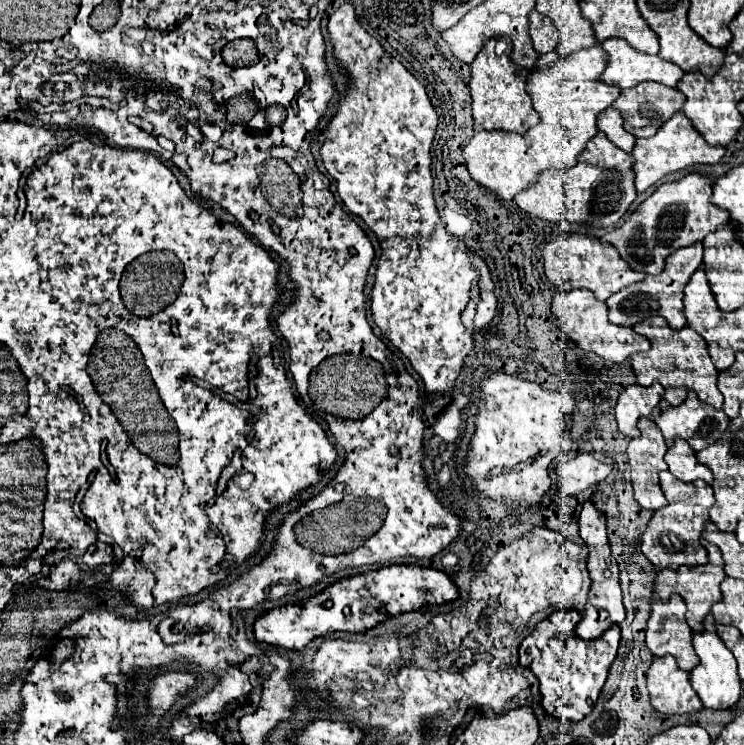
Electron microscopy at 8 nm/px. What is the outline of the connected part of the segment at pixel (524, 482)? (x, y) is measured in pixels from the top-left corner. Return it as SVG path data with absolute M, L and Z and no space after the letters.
M494 372L482 380L476 432L470 442L466 474L482 494L504 498L518 512L536 506L550 488L548 466L562 452L562 440L576 404L575 392L548 392L540 384Z

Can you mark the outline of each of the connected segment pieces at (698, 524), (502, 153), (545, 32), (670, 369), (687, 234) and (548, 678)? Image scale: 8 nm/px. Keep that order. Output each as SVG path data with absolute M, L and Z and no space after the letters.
M668 470L660 474L660 486L666 494L668 504L654 512L648 522L646 532L642 534L642 554L656 566L656 568L672 568L678 566L702 566L708 562L706 550L700 544L700 534L708 522L708 510L714 502L710 484L696 480L696 482L680 482Z
M594 44L586 50L558 58L552 66L530 72L526 78L526 90L530 92L534 108L540 114L540 122L522 136L500 130L476 130L472 140L462 150L472 180L496 192L500 198L512 200L518 192L528 190L542 170L566 170L574 166L586 142L598 134L598 114L620 94L616 86L606 86L598 80L604 64L606 52L602 46Z
M538 12L530 14L530 36L540 54L546 54L558 46L558 30L554 30L554 22Z
M652 316L634 326L634 330L650 340L650 350L648 352L636 352L630 356L632 370L636 374L636 382L640 386L650 386L652 382L660 382L664 386L662 398L670 402L672 406L678 406L684 402L686 392L694 390L698 398L712 408L722 408L722 394L716 388L718 380L718 370L714 368L714 362L706 350L704 338L694 332L692 328L682 328L682 330L672 330L668 322L662 316Z
M688 174L678 182L662 184L650 198L646 198L638 206L632 216L624 220L620 228L612 228L604 236L604 242L612 244L632 270L644 274L660 274L664 270L666 258L674 250L702 242L708 232L714 232L718 226L728 222L726 214L722 214L722 210L716 210L716 206L710 204L710 194L712 180L700 174Z
M576 610L554 612L540 622L536 630L520 646L520 664L530 668L540 682L542 708L546 714L560 718L562 722L580 722L596 704L600 690L608 678L608 670L616 658L620 628L612 626L596 640L582 640L574 634L578 626Z

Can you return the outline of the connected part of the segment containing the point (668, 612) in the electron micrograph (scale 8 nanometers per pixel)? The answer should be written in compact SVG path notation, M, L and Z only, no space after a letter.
M676 594L662 602L658 596L650 598L652 614L646 630L646 646L654 656L674 656L678 668L690 672L698 666L698 656L692 646L692 630L686 624L686 604Z

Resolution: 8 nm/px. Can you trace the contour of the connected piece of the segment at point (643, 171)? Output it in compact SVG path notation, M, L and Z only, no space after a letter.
M674 114L666 126L662 126L654 136L650 138L638 138L636 146L632 150L632 170L634 170L634 186L636 192L642 194L656 182L660 182L664 176L680 170L690 170L690 166L712 166L718 164L724 156L724 150L720 146L706 146L706 140L700 138L700 134L694 130L692 122L684 114Z

